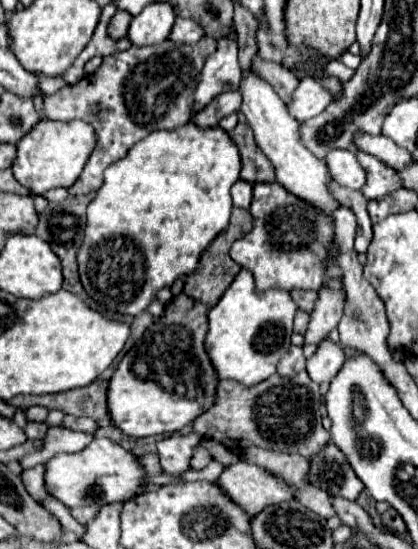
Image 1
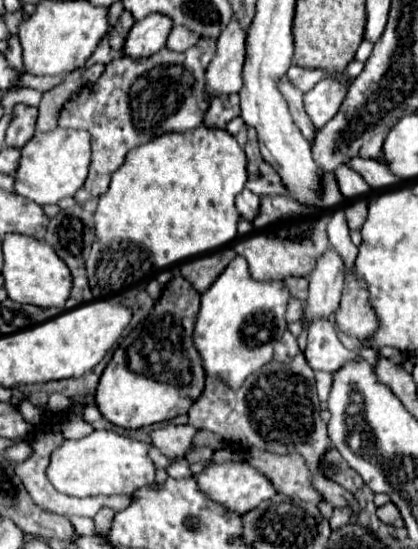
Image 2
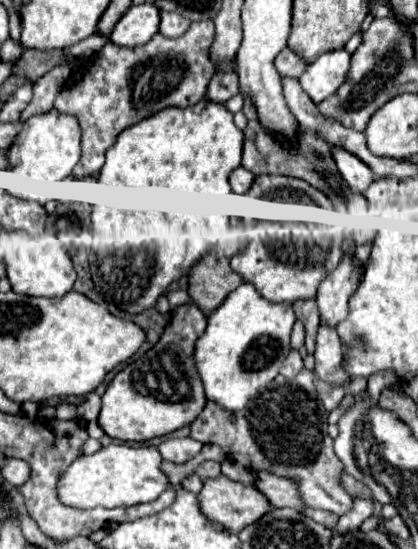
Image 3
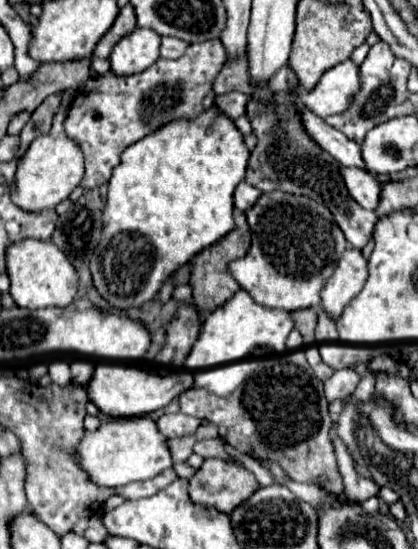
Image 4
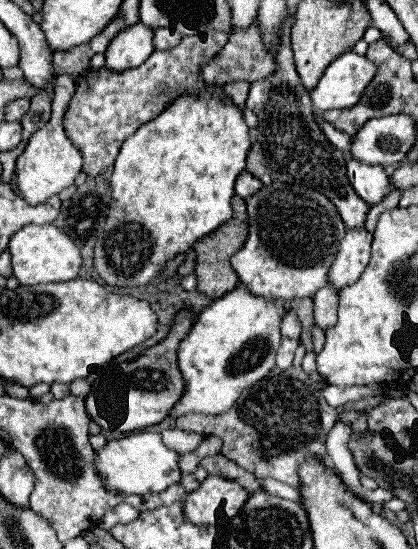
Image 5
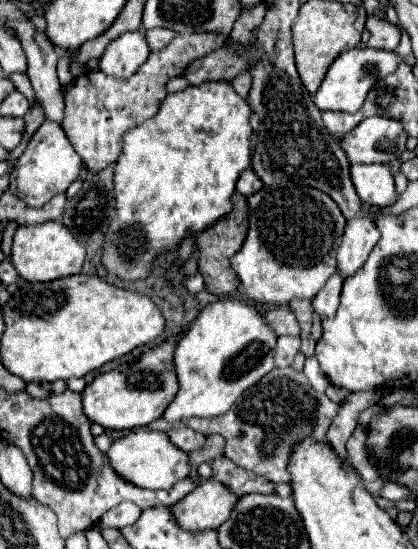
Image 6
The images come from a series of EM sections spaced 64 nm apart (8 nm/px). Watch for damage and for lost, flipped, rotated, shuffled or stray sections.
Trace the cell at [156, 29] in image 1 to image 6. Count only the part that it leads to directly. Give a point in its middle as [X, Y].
[124, 56]

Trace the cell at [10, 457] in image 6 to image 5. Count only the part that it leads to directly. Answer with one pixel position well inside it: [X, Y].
[13, 478]

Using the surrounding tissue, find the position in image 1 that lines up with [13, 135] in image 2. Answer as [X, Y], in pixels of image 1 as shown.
[10, 126]

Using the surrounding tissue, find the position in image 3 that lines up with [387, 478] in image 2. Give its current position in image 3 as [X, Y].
[393, 492]

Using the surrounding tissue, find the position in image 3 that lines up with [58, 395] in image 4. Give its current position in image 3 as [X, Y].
[63, 423]

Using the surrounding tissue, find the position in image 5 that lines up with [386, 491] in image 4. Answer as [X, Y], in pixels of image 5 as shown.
[387, 501]

